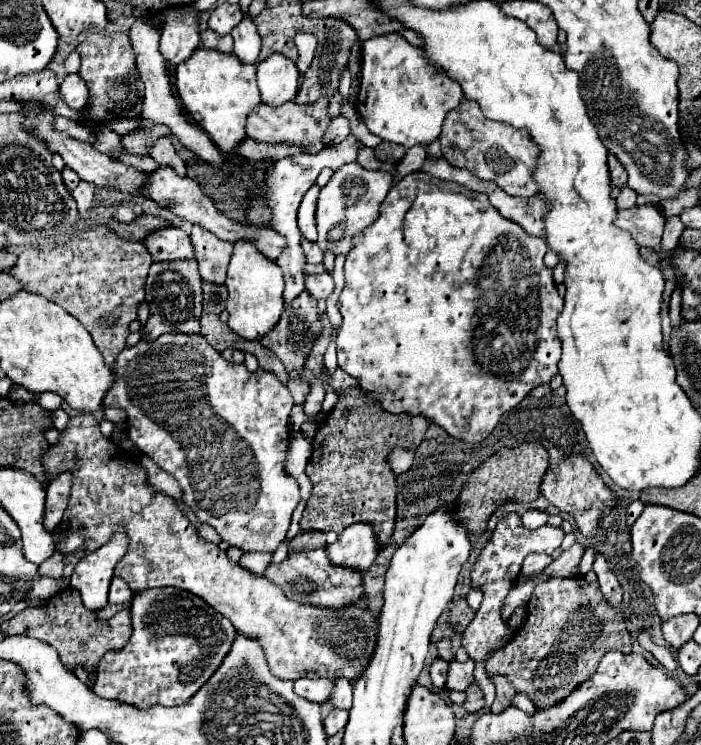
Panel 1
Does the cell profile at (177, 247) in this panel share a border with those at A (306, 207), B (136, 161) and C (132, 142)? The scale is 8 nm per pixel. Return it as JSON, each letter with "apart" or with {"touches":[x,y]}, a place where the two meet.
{"A":"apart","B":"apart","C":"apart"}

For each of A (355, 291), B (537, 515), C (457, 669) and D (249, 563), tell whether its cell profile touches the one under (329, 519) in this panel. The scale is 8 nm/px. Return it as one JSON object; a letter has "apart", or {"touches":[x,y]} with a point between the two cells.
{"A":{"touches":[377,397]},"B":"apart","C":"apart","D":"apart"}

